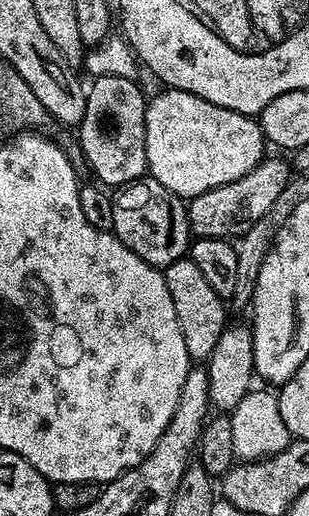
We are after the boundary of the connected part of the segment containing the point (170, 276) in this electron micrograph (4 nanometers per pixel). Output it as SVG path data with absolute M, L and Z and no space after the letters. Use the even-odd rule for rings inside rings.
M183 257L172 261L172 265L164 268L168 293L172 293L172 305L176 305L176 321L180 321L180 334L184 336L184 349L188 349L191 360L209 360L212 349L216 349L216 341L220 341L220 333L228 325L228 307L223 296L208 285L204 273L196 266L196 261Z

